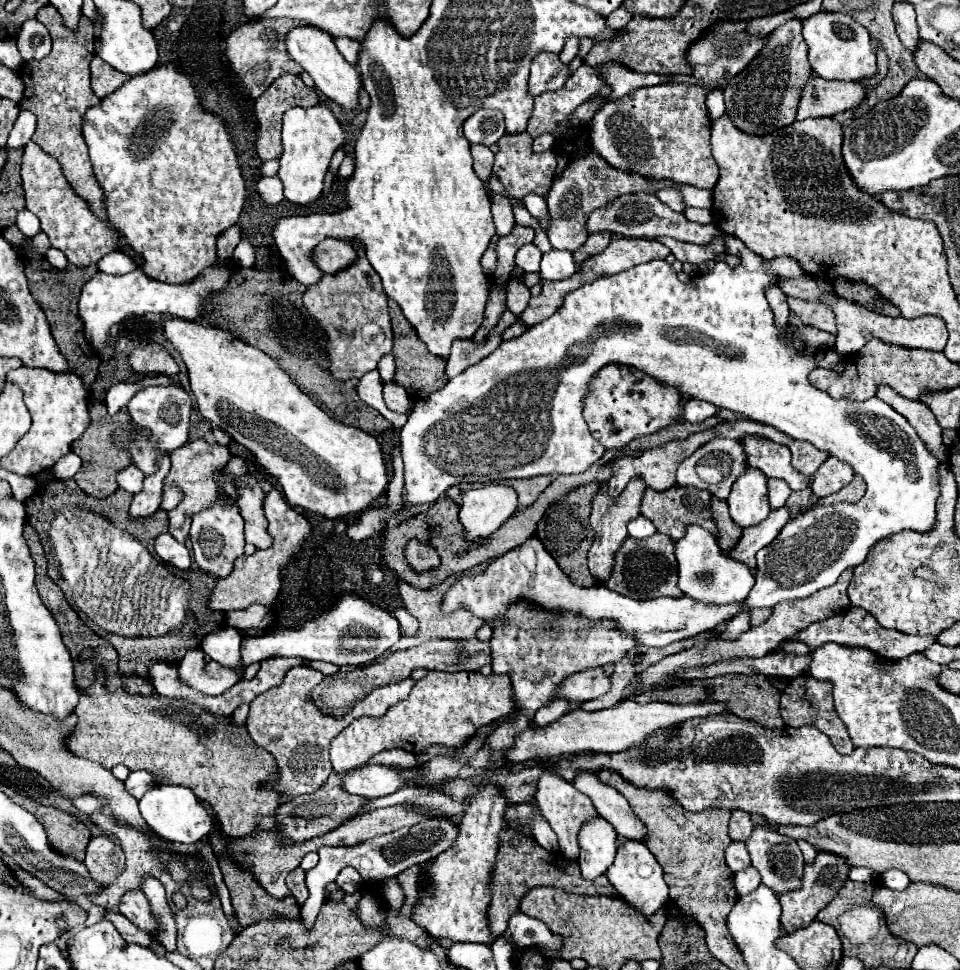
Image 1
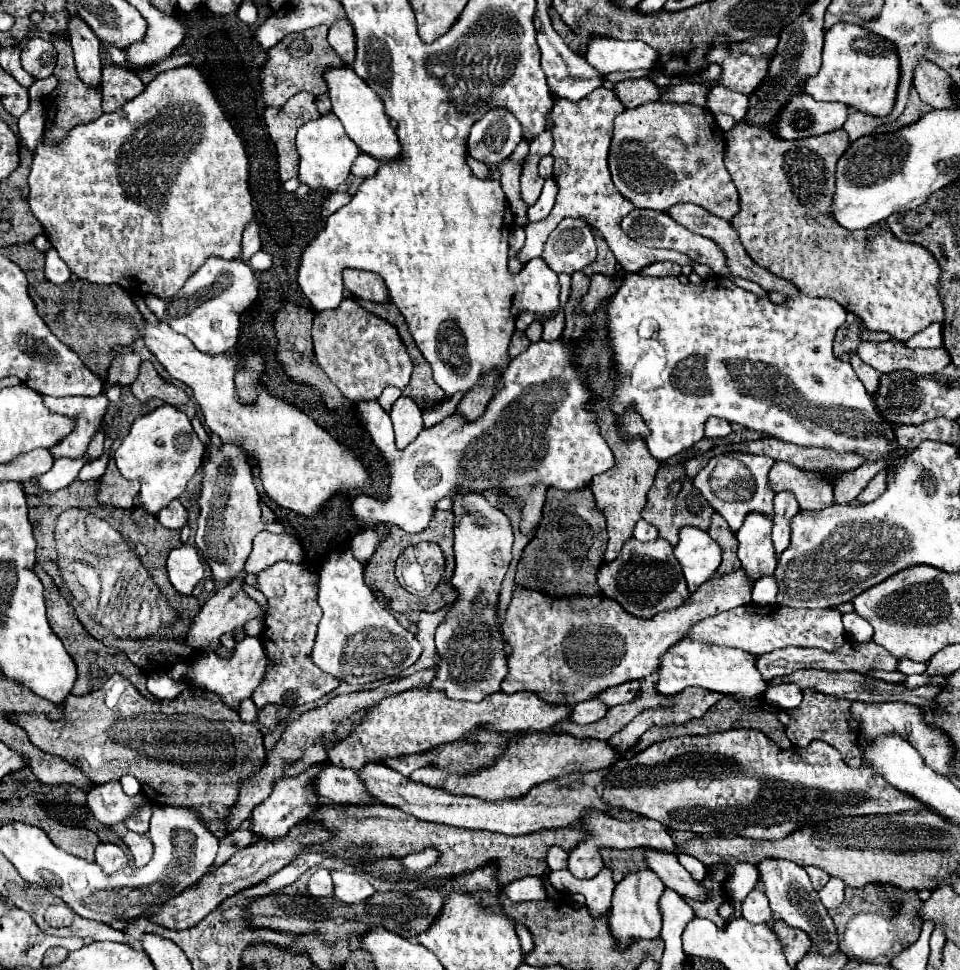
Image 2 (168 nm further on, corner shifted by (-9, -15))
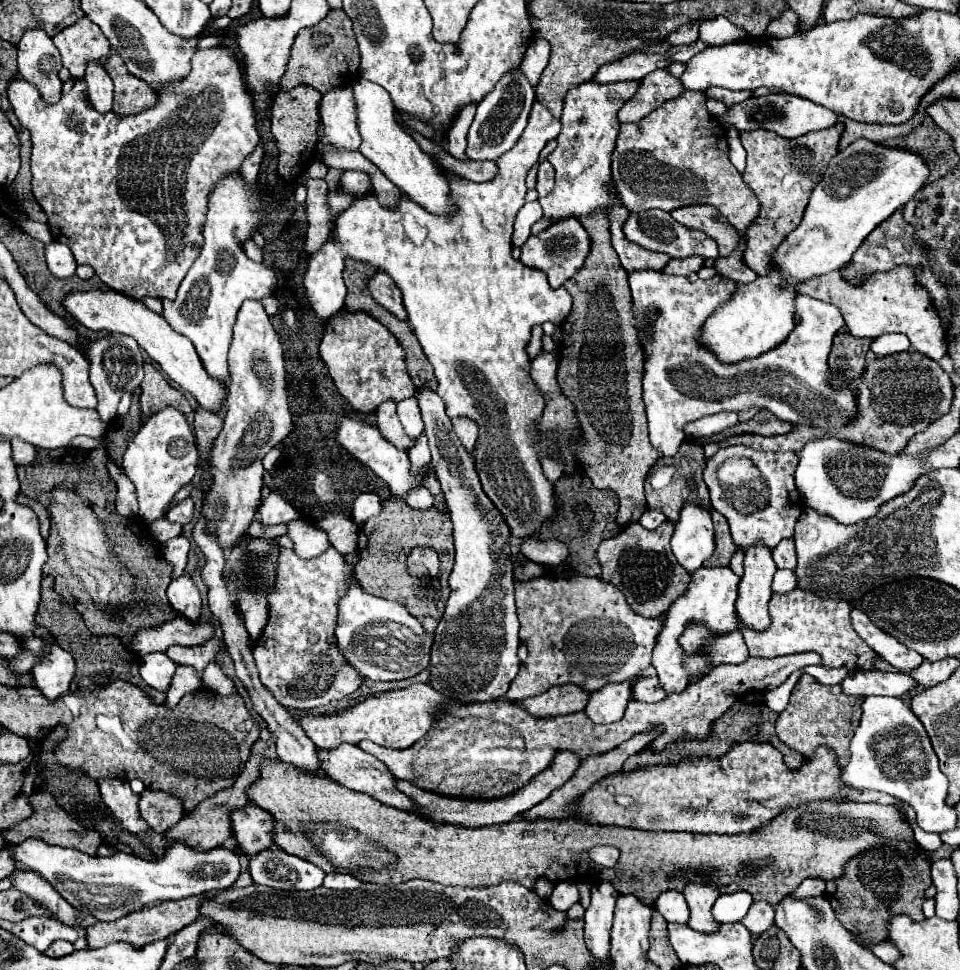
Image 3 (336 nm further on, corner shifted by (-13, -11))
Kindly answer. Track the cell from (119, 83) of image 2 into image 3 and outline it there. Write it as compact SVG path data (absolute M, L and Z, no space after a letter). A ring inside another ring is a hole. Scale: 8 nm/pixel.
M117 53L105 59L103 69L109 73L115 85L113 111L117 115L137 115L139 111L145 111L157 103L157 93L147 83L141 83L141 79L135 79Z

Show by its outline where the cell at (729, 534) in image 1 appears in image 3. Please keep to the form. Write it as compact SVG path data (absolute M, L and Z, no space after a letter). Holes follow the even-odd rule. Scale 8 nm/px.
M713 511L713 525L715 525L715 551L713 555L703 563L703 567L727 567L729 559L733 557L733 551L737 551L737 545L731 541L727 519Z

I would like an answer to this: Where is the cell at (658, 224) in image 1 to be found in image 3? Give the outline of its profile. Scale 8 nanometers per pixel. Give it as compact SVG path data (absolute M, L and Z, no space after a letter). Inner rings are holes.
M649 209L649 211L643 211L643 213L629 213L629 217L623 223L623 233L625 233L627 241L637 243L639 247L645 247L647 251L667 253L673 259L685 259L685 257L691 257L691 255L717 259L717 255L719 255L717 243L709 235L695 231L695 229L687 229L681 223L677 223L669 213L657 211L657 209Z

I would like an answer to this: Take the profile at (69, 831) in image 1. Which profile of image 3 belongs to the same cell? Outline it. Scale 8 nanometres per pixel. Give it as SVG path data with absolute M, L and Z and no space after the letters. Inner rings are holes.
M35 791L31 795L31 805L33 815L29 819L29 827L25 827L25 835L33 835L33 839L41 839L49 845L61 845L87 855L97 855L101 835L73 821L71 815L57 805L49 791Z

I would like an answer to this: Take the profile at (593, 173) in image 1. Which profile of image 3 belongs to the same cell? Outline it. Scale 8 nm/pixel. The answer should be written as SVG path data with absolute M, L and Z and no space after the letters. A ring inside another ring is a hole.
M561 219L525 241L521 247L521 263L541 269L547 275L551 289L557 289L583 267L583 261L589 255L589 247L589 235L585 233L583 225L577 219Z

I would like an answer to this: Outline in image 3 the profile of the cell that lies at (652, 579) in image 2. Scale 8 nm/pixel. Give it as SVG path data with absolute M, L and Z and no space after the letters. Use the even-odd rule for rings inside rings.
M665 521L661 527L649 531L641 523L629 523L617 537L607 539L599 545L597 557L599 565L603 569L603 581L613 583L625 597L629 607L645 617L645 619L657 619L665 613L665 607L685 591L689 585L689 573L677 563L669 539L673 535L673 523Z

